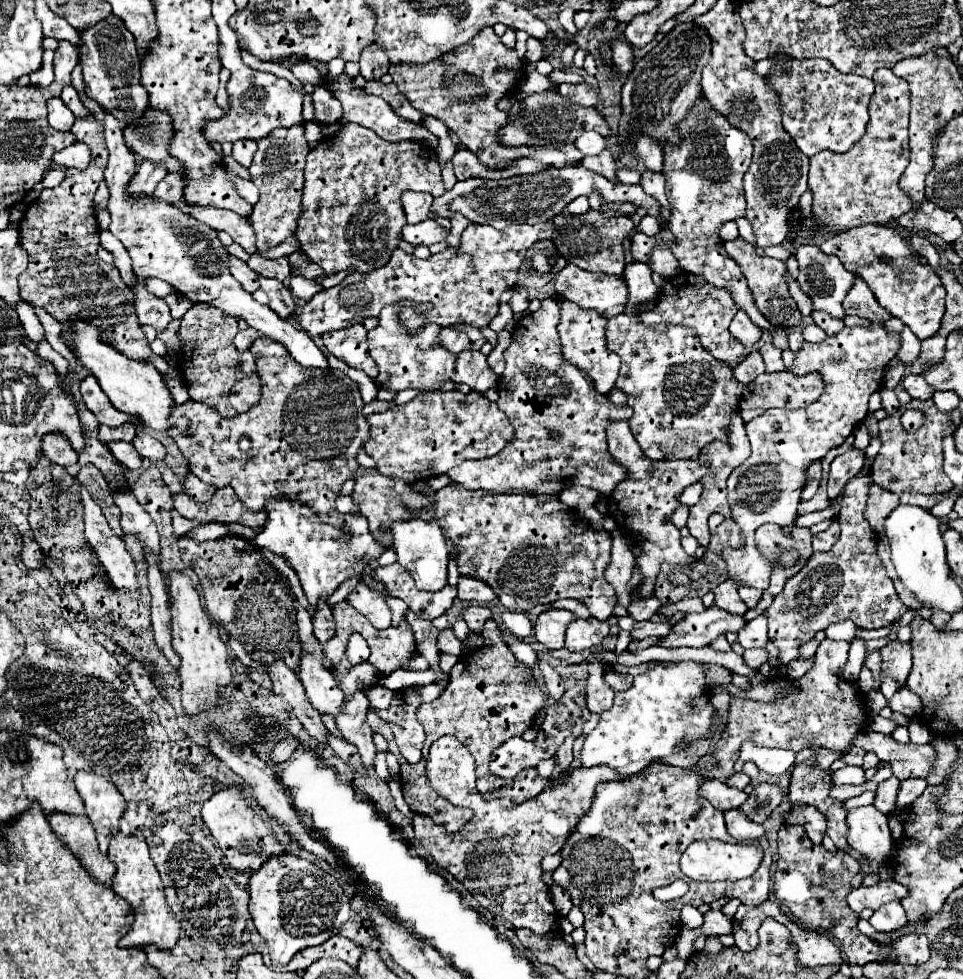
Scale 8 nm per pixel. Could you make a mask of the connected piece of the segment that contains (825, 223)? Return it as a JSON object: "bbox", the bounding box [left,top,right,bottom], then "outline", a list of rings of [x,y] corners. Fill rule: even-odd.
{"bbox":[809,69,913,233],"outline":[[[877,69],[873,75],[875,81],[875,93],[869,103],[869,122],[865,135],[849,149],[847,153],[833,153],[833,151],[821,151],[811,157],[811,169],[809,169],[809,189],[813,193],[813,211],[811,211],[811,229],[819,233],[839,233],[843,229],[859,227],[865,223],[877,223],[887,225],[889,221],[897,221],[903,213],[907,213],[913,203],[907,197],[905,191],[899,187],[899,179],[909,165],[909,87],[907,83],[897,77],[891,69]]]}

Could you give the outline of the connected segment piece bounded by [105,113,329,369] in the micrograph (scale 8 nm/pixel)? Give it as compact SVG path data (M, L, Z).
M105 113L105 139L109 149L109 165L105 169L105 181L111 193L109 231L127 249L133 261L135 275L157 277L169 283L177 293L185 295L193 303L207 303L221 309L221 313L225 313L227 317L245 319L247 325L259 331L261 335L273 341L281 341L291 353L291 357L303 367L327 369L329 365L323 351L315 345L315 341L305 331L297 331L287 319L281 319L275 311L257 303L253 295L247 293L237 283L237 279L229 273L229 261L227 261L229 253L221 245L215 229L183 213L173 203L159 201L153 195L129 197L127 185L129 185L129 179L133 179L135 175L135 155L129 151L129 147L123 141L123 129L125 125L121 125L121 121L117 121L111 113Z

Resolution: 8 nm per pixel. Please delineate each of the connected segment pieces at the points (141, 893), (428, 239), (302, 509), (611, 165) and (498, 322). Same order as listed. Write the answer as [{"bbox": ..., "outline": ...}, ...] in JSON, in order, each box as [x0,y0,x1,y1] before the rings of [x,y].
[{"bbox":[109,831,179,951],"outline":[[[119,831],[111,839],[109,859],[117,867],[117,873],[113,875],[113,891],[131,903],[133,915],[135,915],[129,933],[119,941],[119,945],[123,945],[123,947],[157,945],[163,951],[171,951],[171,947],[179,939],[179,923],[173,917],[173,913],[169,911],[169,905],[165,901],[163,883],[161,883],[161,877],[155,869],[151,855],[149,855],[147,843],[133,837],[133,835],[125,835],[125,833]]]},{"bbox":[401,219,447,245],"outline":[[[425,219],[417,225],[405,225],[405,229],[401,229],[401,239],[411,243],[411,245],[433,245],[437,241],[443,241],[447,237],[447,231],[433,219]]]},{"bbox":[253,497,385,609],"outline":[[[273,497],[265,503],[269,513],[269,521],[263,533],[253,537],[253,543],[261,549],[269,549],[281,555],[297,573],[303,593],[313,609],[317,609],[317,601],[325,601],[347,577],[359,575],[369,559],[377,559],[385,547],[381,547],[369,531],[369,523],[361,515],[347,515],[345,525],[349,525],[353,537],[351,541],[337,541],[335,537],[341,533],[339,529],[321,523],[311,507],[301,501],[293,501],[287,497]]]},{"bbox":[581,151,619,183],"outline":[[[601,151],[599,155],[589,155],[589,157],[583,157],[581,159],[581,165],[587,167],[589,171],[595,171],[599,175],[603,175],[605,179],[613,181],[613,183],[619,183],[617,179],[617,163],[611,155],[611,151]]]},{"bbox":[493,305,515,333],"outline":[[[501,305],[499,315],[493,319],[493,331],[499,333],[501,329],[505,329],[505,325],[509,325],[509,323],[513,323],[513,321],[515,321],[515,315],[513,315],[513,311],[509,309],[509,305]]]}]

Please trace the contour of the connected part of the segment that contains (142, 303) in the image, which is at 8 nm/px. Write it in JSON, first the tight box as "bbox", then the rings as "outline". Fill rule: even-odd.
{"bbox":[133,279,173,331],"outline":[[[143,279],[137,281],[133,291],[135,291],[135,311],[137,311],[137,317],[139,317],[139,323],[142,326],[151,326],[157,331],[165,329],[167,323],[173,319],[171,313],[169,313],[169,307],[165,305],[165,301],[151,295],[145,289]]]}

